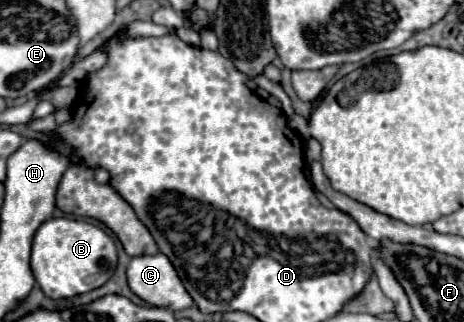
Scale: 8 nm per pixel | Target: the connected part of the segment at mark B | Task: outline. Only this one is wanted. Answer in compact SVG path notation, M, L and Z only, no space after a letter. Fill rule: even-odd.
M47 219L35 233L31 269L36 285L51 299L65 299L101 287L117 269L117 249L113 239L88 221Z

